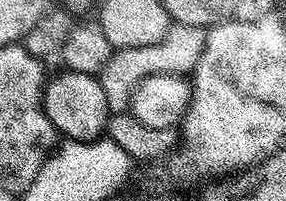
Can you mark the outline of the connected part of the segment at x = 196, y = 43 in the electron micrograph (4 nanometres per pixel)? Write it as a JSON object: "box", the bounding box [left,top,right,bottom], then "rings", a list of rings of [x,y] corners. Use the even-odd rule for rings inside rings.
{"box":[100,24,204,112],"rings":[[[172,24],[162,40],[148,47],[125,48],[112,52],[110,59],[102,69],[100,78],[109,82],[115,79],[113,89],[113,107],[116,112],[126,112],[130,106],[130,95],[137,82],[153,74],[190,74],[200,59],[204,49],[204,30],[195,26]]]}

